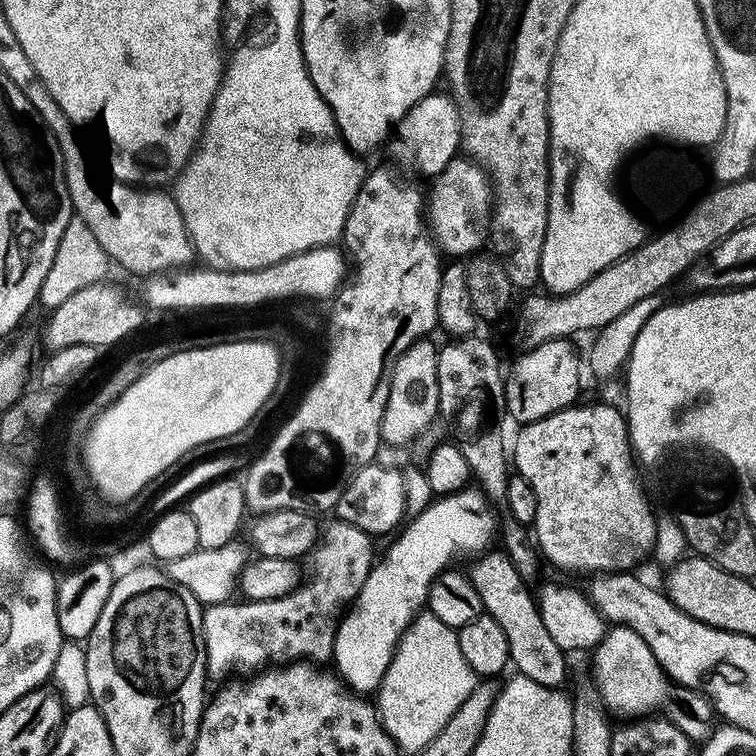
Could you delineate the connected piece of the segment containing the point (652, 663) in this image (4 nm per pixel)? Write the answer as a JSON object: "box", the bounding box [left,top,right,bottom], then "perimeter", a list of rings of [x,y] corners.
{"box":[591,626,670,718],"perimeter":[[[625,626],[609,627],[591,656],[591,671],[594,673],[596,687],[609,713],[621,712],[624,718],[636,718],[663,709],[660,707],[668,700],[670,681],[654,658],[650,646],[646,646],[642,634]]]}

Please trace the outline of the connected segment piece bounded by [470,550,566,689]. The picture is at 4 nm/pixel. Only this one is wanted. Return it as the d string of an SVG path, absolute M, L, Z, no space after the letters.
M488 550L475 561L470 579L474 590L478 590L478 598L482 598L484 603L484 612L502 626L506 633L506 642L510 642L510 654L508 655L511 667L517 673L542 686L555 689L556 684L564 680L564 659L566 653L564 649L550 638L550 630L542 622L542 614L538 607L537 601L528 593L529 585L514 570L510 558L500 550L492 552Z

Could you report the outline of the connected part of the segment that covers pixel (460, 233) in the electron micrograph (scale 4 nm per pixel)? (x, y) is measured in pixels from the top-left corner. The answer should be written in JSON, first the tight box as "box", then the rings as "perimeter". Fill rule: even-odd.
{"box":[426,158,494,258],"perimeter":[[[454,158],[441,172],[435,173],[432,189],[426,192],[426,223],[431,231],[436,247],[448,258],[471,257],[479,253],[480,248],[490,236],[490,213],[494,208],[494,188],[487,172],[471,158]]]}

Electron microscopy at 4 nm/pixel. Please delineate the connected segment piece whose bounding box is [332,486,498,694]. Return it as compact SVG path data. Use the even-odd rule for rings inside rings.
M469 486L460 492L442 496L433 501L433 504L426 505L412 521L409 519L399 529L395 537L397 540L389 546L388 553L381 560L379 557L373 563L366 582L362 582L362 590L356 595L341 619L340 628L336 632L336 645L332 648L334 668L357 693L372 694L379 689L381 682L384 681L386 670L394 658L396 648L400 644L402 634L411 626L412 619L420 615L427 605L428 591L437 574L445 571L451 565L448 564L451 560L456 560L459 556L473 555L472 557L475 557L491 545L488 543L495 536L497 539L497 513L479 487Z

